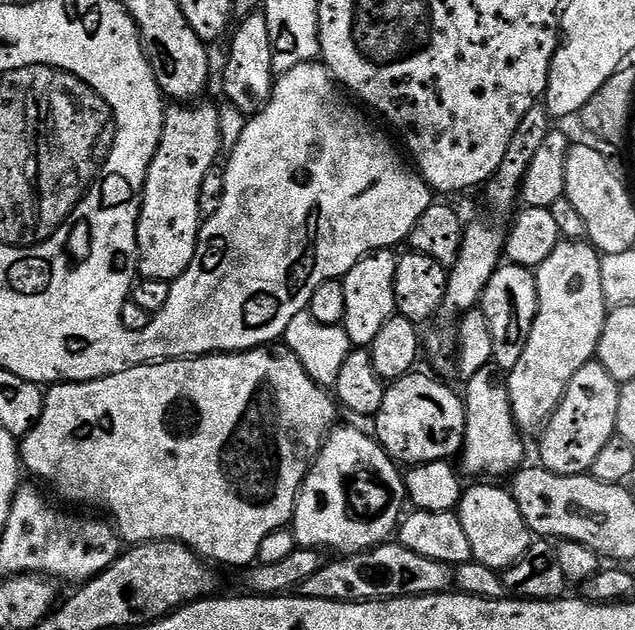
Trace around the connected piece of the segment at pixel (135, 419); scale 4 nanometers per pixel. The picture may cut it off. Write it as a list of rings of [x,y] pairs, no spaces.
[[[283,343],[261,345],[259,349],[249,349],[243,353],[217,353],[174,361],[157,361],[150,365],[130,367],[121,373],[93,381],[53,384],[45,392],[40,422],[29,433],[25,433],[19,442],[20,460],[27,472],[29,469],[34,476],[53,485],[66,500],[109,509],[116,532],[125,542],[144,545],[147,541],[180,541],[205,559],[221,561],[224,565],[248,567],[257,560],[262,539],[266,539],[270,531],[285,528],[295,515],[302,483],[320,453],[322,442],[337,424],[336,409],[338,410],[338,405],[333,394],[325,386],[314,383],[310,375],[306,375],[302,363],[298,363],[298,355],[294,355],[294,351],[290,351]]]

